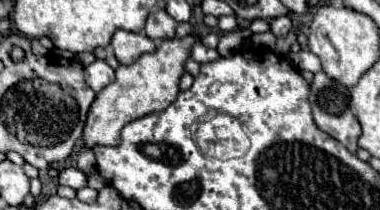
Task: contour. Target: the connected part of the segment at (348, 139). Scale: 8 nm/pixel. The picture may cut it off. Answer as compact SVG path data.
M322 71L314 75L314 81L310 85L310 105L316 127L342 143L350 153L356 153L360 123L352 115L348 99L348 87L332 81Z

